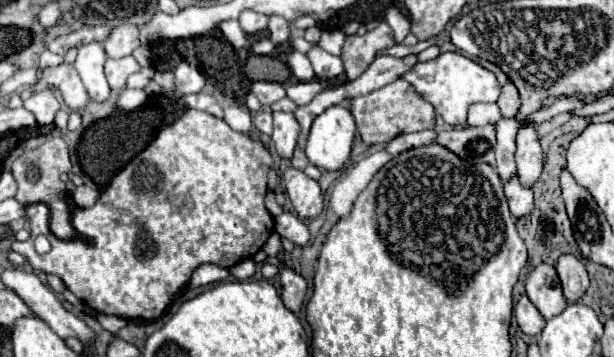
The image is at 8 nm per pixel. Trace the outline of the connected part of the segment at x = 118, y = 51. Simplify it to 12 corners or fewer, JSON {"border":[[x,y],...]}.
{"border":[[116,25],[102,45],[112,59],[132,55],[140,29]]}

